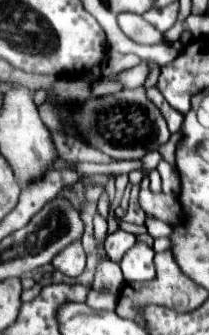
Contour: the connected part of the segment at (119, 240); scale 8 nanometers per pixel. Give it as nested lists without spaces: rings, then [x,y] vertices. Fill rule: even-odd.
[[[118,228],[116,232],[112,232],[112,234],[106,236],[104,248],[106,248],[108,256],[110,256],[114,262],[120,262],[120,258],[124,256],[124,252],[126,252],[128,248],[132,248],[134,242],[136,242],[136,236],[134,236],[134,234],[124,232],[124,230]]]

